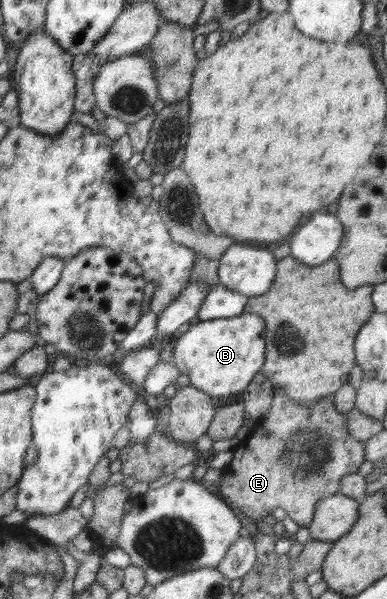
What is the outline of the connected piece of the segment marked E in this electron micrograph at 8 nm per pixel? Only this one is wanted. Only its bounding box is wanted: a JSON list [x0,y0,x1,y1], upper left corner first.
[219,387,366,527]

